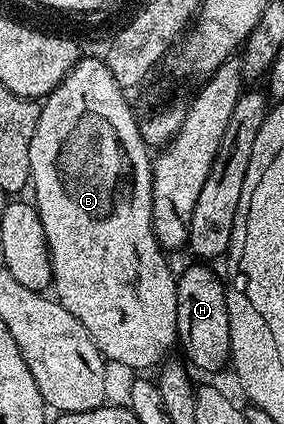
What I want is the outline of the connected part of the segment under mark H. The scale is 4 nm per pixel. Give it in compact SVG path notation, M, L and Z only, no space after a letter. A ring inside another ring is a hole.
M203 261L192 262L192 267L187 267L177 275L175 288L177 289L177 340L178 346L183 346L183 351L187 354L186 362L190 364L196 372L199 371L219 371L224 366L228 366L231 358L231 330L229 329L229 313L227 312L227 288L224 280L214 271L214 266Z

